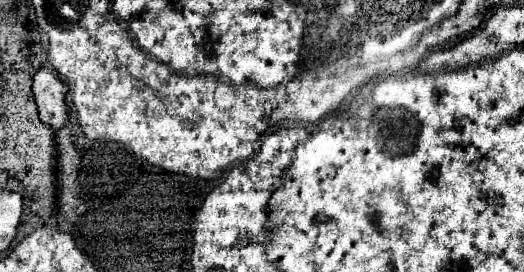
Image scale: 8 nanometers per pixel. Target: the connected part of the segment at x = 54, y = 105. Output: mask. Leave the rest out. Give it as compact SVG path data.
M40 68L34 74L32 92L38 104L38 116L44 124L52 126L54 130L60 130L68 120L68 106L64 102L66 98L66 84L62 84L50 70Z

